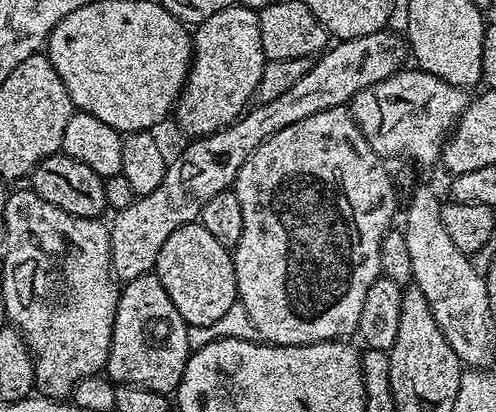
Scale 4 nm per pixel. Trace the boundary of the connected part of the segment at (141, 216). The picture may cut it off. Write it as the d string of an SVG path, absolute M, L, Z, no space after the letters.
M384 28L372 35L360 35L360 39L331 44L310 69L284 91L284 95L272 99L272 103L255 104L231 125L225 125L207 137L191 140L191 145L167 164L164 179L156 191L138 197L132 207L124 207L113 214L114 222L109 222L108 228L110 263L115 278L125 283L151 272L158 264L160 247L164 247L168 235L197 222L204 203L208 203L212 195L227 192L252 151L276 135L276 131L284 131L284 127L300 123L300 119L308 119L308 115L317 115L319 111L349 106L356 91L364 91L364 87L372 87L372 83L380 83L380 79L388 79L399 72L407 64L408 45L399 34L398 38L390 32L389 28Z

